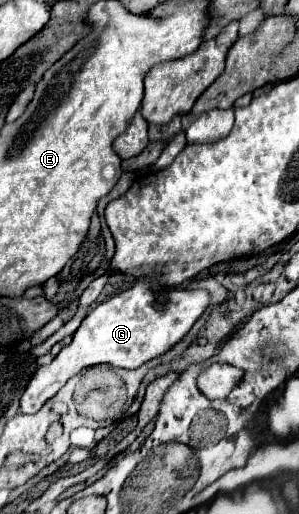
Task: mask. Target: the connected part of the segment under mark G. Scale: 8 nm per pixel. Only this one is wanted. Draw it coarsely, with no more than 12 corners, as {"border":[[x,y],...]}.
{"border":[[149,281],[89,311],[37,367],[21,413],[37,413],[99,363],[137,369],[181,341],[207,291]]}

